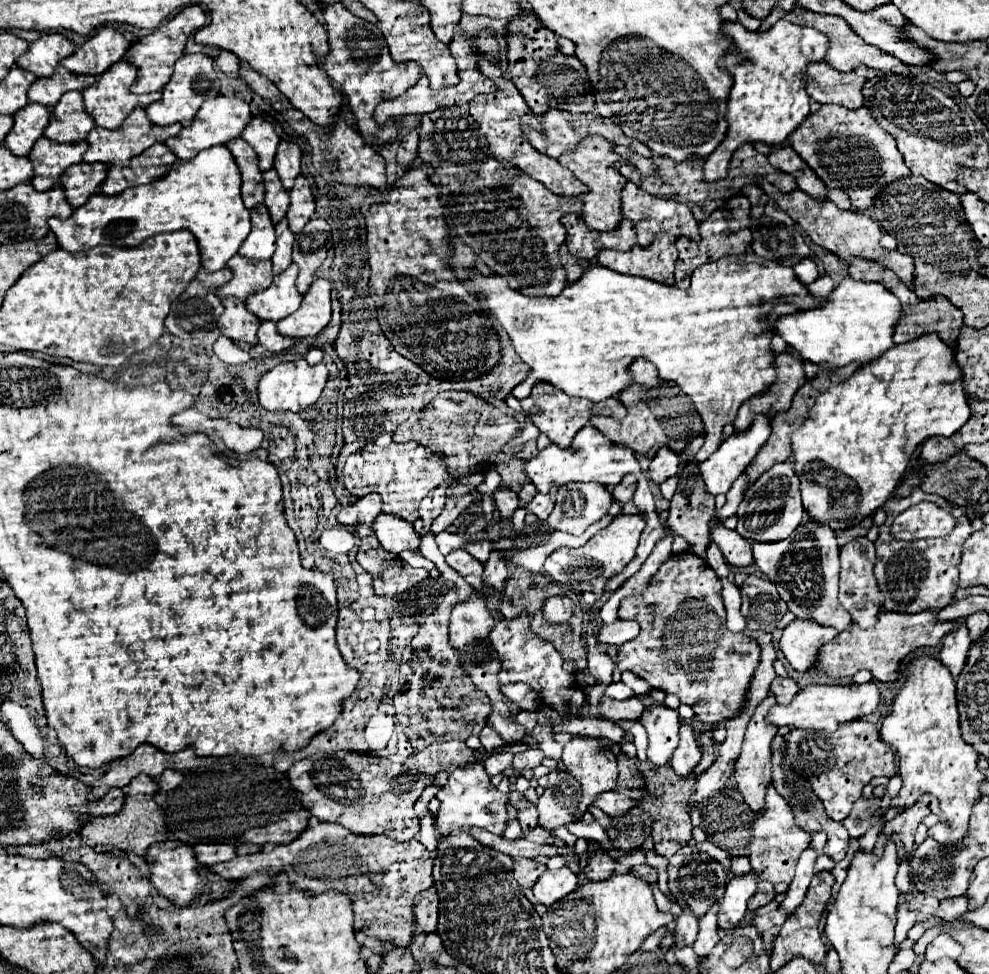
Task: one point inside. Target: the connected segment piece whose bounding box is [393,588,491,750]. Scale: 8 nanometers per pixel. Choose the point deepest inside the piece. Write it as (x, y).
(436, 701)

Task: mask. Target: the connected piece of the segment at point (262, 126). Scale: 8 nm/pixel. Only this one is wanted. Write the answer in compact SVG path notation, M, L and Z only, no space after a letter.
M253 118L253 122L249 122L245 130L241 132L241 138L255 148L261 170L273 168L273 158L275 158L275 150L279 144L279 136L275 134L273 126L267 120Z

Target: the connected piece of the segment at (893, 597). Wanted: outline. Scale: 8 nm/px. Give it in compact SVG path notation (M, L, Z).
M919 488L913 490L909 498L889 498L885 504L889 508L887 522L879 528L879 538L875 542L877 548L877 564L875 564L875 576L879 582L879 590L885 594L883 608L889 612L909 612L917 614L923 610L941 610L945 608L957 590L957 578L959 578L959 560L961 560L961 544L967 540L967 536L973 532L969 518L957 510L957 506L951 506L949 510L957 518L955 530L945 538L931 538L931 540L897 540L891 534L891 524L897 514L911 507L911 504L919 500L931 500L931 496L923 494Z

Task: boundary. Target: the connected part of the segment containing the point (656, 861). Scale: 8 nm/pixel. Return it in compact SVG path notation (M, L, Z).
M655 850L646 851L647 864L657 869L658 872L658 887L661 892L671 901L677 902L677 899L673 894L670 893L668 888L668 874L667 866L669 861L662 856L659 856Z

